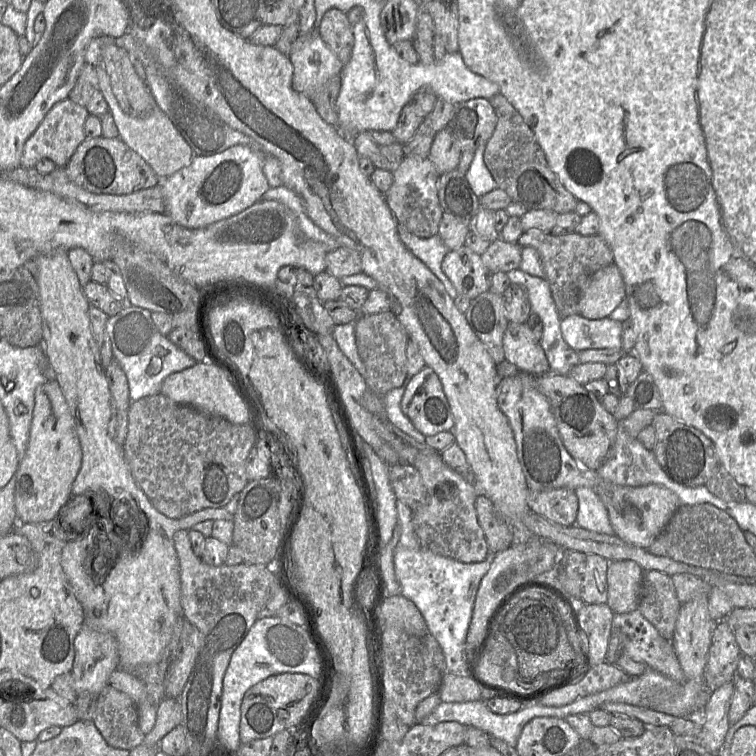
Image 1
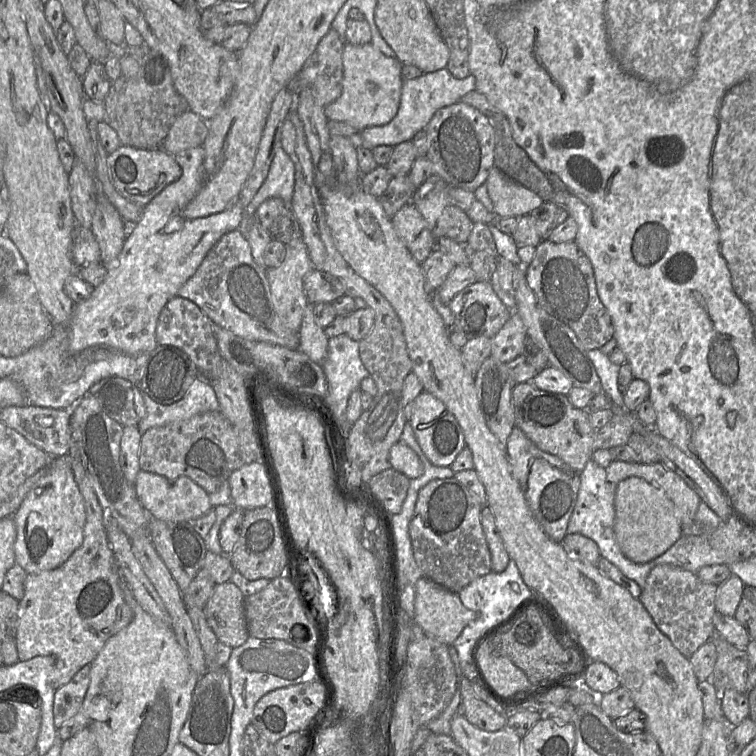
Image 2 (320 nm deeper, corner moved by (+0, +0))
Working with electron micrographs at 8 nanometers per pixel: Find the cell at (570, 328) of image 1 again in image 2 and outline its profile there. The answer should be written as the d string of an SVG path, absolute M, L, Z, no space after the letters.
M600 349L587 351L587 354L601 380L603 392L611 398L615 408L624 408L623 395L618 389L620 366L611 362Z

